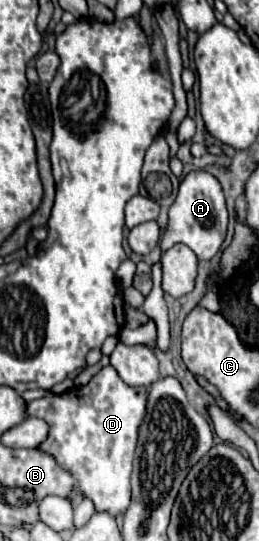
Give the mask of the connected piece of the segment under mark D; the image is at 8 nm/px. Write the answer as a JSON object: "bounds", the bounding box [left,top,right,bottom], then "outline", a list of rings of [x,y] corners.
{"bounds":[29,367,147,515],"outline":[[[103,367],[87,385],[73,387],[67,393],[29,401],[29,415],[45,419],[51,427],[49,441],[45,441],[45,445],[41,445],[41,449],[45,453],[57,457],[57,461],[61,461],[61,465],[65,465],[77,477],[77,489],[95,503],[97,511],[105,509],[113,515],[119,515],[129,507],[131,463],[133,463],[133,453],[135,453],[135,445],[137,445],[137,437],[139,437],[139,427],[145,419],[147,387],[125,385],[113,367]]]}

